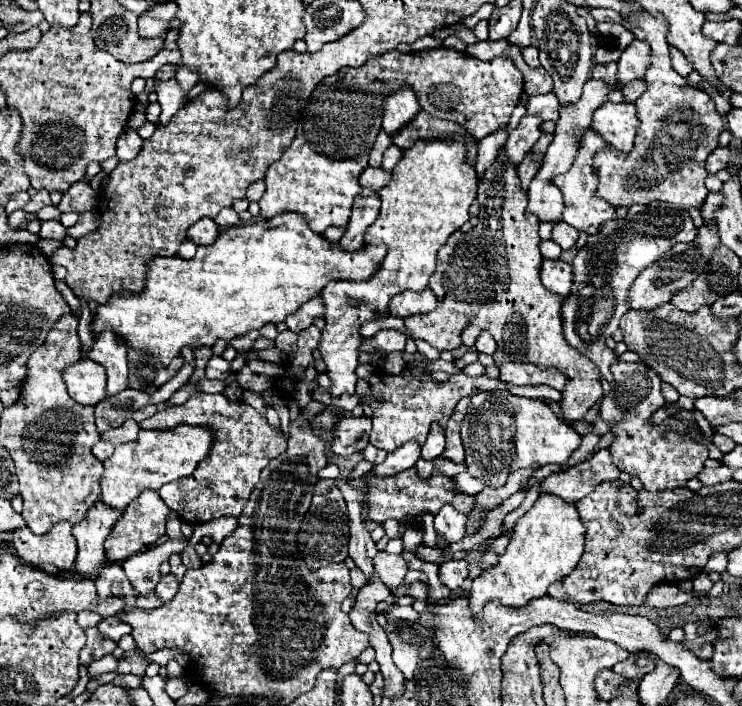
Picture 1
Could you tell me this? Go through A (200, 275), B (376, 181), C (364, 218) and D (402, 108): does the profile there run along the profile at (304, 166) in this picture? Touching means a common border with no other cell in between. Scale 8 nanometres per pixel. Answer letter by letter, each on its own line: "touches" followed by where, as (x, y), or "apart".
A: touches (299, 216)
B: touches (359, 177)
C: touches (352, 206)
D: touches (382, 111)

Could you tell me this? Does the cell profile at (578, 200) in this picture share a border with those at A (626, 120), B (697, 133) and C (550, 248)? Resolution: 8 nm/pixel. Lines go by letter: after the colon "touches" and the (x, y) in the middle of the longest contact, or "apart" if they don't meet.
A: touches (601, 136)
B: touches (597, 180)
C: apart

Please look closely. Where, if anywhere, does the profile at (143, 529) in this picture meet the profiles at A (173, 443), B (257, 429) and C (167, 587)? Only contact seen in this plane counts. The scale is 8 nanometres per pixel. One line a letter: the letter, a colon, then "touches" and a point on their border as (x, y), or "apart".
A: touches (138, 496)
B: touches (163, 501)
C: apart

